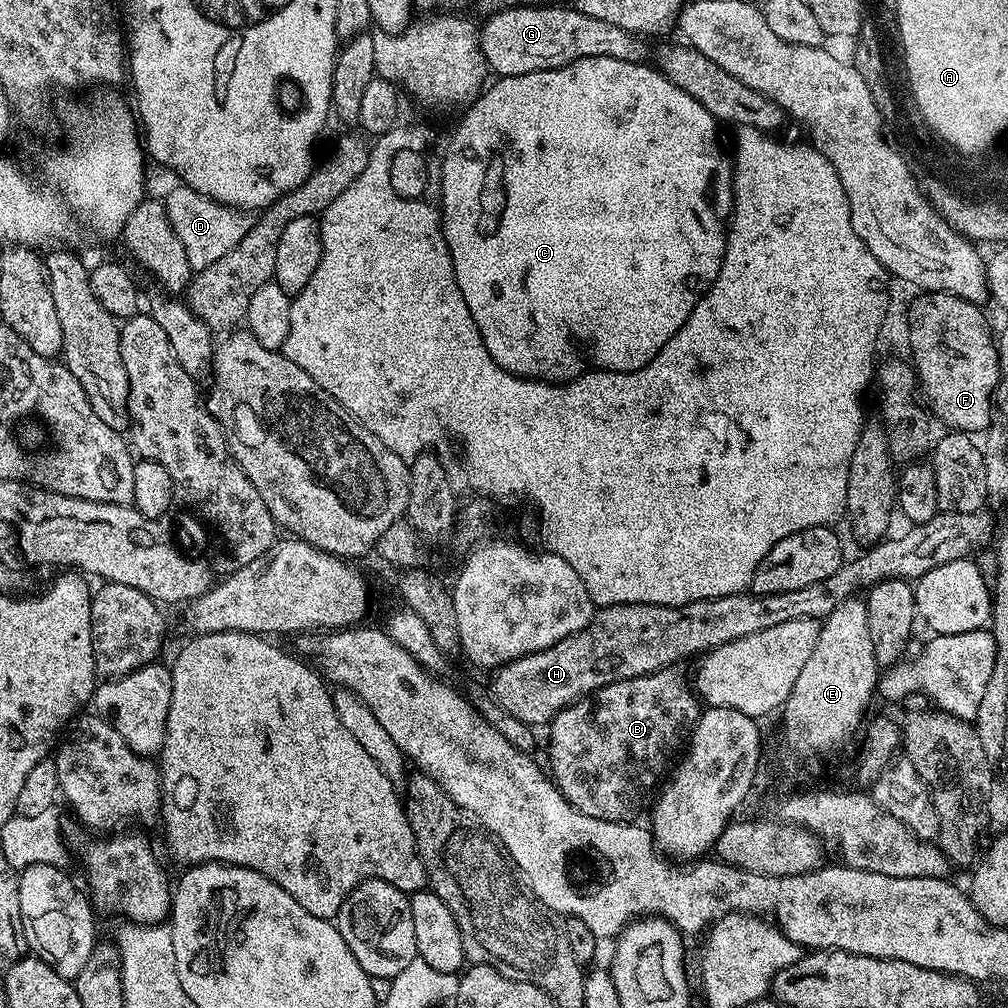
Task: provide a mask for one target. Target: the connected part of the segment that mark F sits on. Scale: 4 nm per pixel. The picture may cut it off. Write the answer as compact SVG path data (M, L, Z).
M924 292L917 296L920 297L908 312L908 344L912 347L910 360L916 370L919 391L932 415L949 429L969 434L983 433L993 423L994 397L1000 382L998 350L994 332L988 329L988 320L984 317L985 309L949 292Z

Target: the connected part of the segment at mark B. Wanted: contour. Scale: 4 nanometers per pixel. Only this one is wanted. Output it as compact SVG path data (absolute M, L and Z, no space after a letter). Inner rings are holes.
M676 666L659 668L649 676L608 684L596 689L594 698L578 699L552 719L547 729L547 767L570 806L606 822L622 824L635 817L632 815L643 806L648 791L657 787L656 779L665 775L664 767L685 747L700 718L698 696L680 670Z

